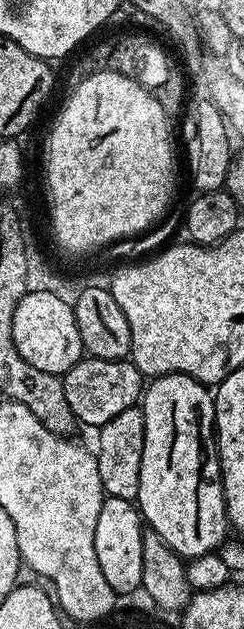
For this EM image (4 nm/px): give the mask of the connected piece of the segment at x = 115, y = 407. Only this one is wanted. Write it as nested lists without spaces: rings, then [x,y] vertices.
[[[91,356],[81,357],[75,366],[63,375],[66,400],[74,412],[77,423],[93,428],[105,426],[118,412],[137,405],[141,401],[146,385],[145,375],[131,360],[102,360]]]

